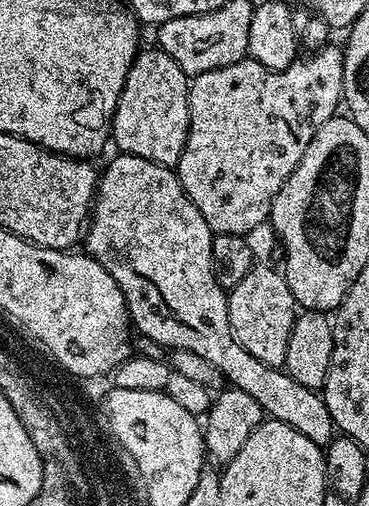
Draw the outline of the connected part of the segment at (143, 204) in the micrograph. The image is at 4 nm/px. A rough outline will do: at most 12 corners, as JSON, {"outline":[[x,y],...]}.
{"outline":[[116,154],[82,242],[160,286],[265,417],[331,444],[323,395],[234,338],[212,227],[169,165]]}

